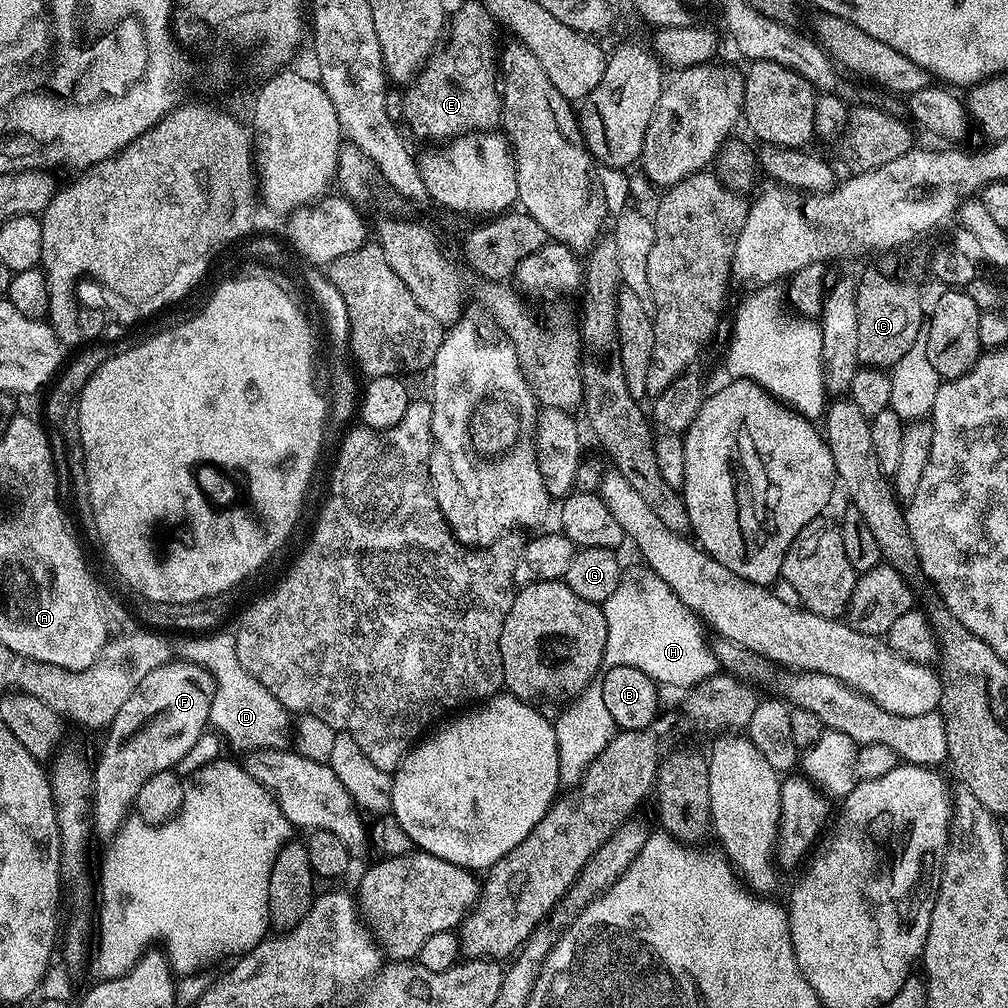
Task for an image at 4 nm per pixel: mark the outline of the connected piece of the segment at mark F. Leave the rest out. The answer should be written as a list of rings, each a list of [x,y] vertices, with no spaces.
[[[173,659],[167,664],[158,666],[158,670],[150,670],[142,682],[138,682],[138,690],[126,698],[122,710],[114,714],[111,724],[106,729],[108,737],[104,740],[104,749],[100,752],[100,761],[94,764],[94,797],[92,816],[97,833],[115,833],[124,823],[133,807],[138,790],[142,790],[142,782],[159,772],[166,772],[177,767],[176,763],[195,746],[209,727],[211,718],[211,702],[214,698],[216,681],[210,671],[190,661]]]

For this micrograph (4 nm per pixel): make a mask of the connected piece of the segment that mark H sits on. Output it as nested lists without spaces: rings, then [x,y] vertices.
[[[647,566],[632,568],[623,573],[618,582],[618,590],[602,605],[606,618],[605,669],[614,666],[634,666],[642,670],[657,685],[669,684],[672,688],[695,689],[697,684],[717,675],[716,653],[704,641],[700,630],[701,621],[654,574]]]

